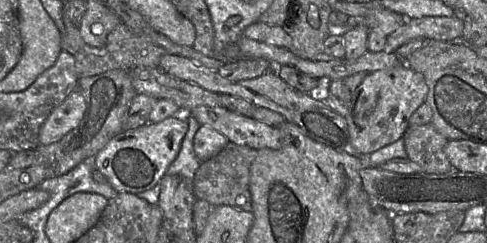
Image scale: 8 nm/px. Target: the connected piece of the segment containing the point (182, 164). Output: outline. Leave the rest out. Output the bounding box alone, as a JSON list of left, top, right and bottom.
[166,115,201,182]

